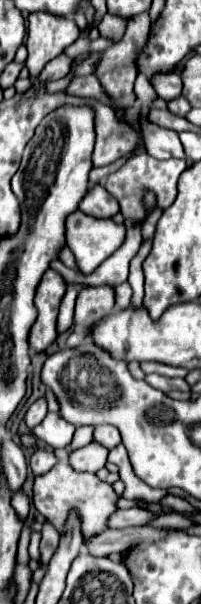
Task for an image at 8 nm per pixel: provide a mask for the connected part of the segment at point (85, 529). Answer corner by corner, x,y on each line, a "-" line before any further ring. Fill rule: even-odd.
58,462
48,474
36,476
34,482
34,498
32,498
36,510
54,524
54,528
60,534
66,534
66,522
70,512
76,512
80,518
80,528
82,528
82,538
90,540
94,534
100,534
108,530
108,518
118,510
118,494
114,488
106,482
102,482
96,474
86,474
86,472
76,472
72,470
66,462

